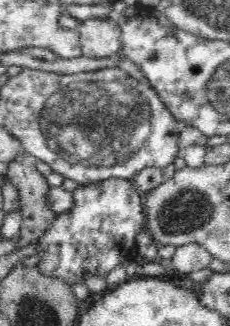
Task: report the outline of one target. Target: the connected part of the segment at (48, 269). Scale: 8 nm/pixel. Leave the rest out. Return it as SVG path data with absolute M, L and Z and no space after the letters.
M118 177L100 180L76 187L72 192L73 205L68 212L57 214L52 226L49 226L42 236L34 242L36 256L40 257L37 269L46 276L57 276L68 284L85 284L88 276L106 278L116 266L127 266L136 256L136 236L144 232L146 217L144 206L134 183Z

